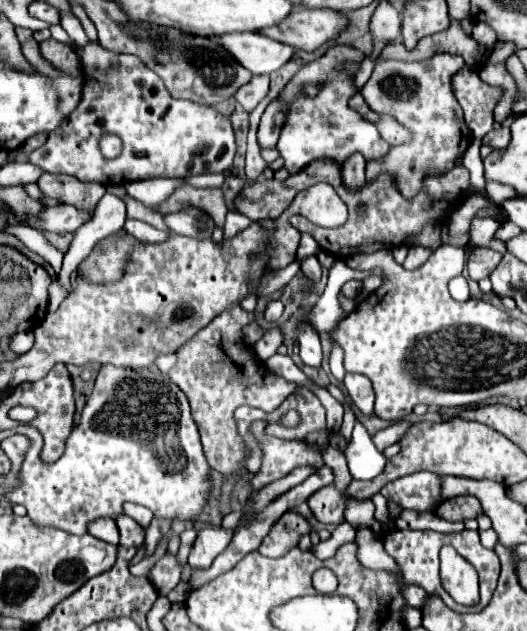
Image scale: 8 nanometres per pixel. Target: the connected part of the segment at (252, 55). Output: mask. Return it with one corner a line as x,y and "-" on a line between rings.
258,32
224,34
216,38
252,74
272,74
292,60
294,48

